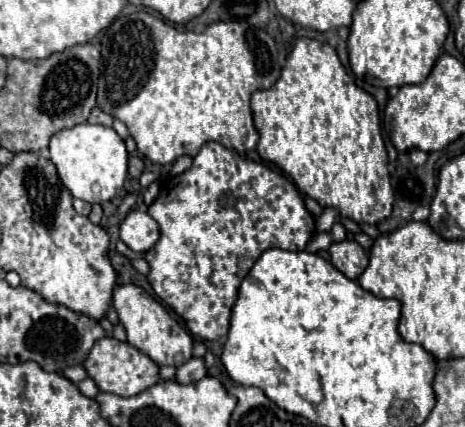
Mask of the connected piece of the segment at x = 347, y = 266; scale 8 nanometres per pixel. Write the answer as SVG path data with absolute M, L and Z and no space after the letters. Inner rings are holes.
M344 240L344 242L332 244L330 256L332 256L334 268L338 268L350 280L358 280L358 276L368 266L366 252L354 240Z

